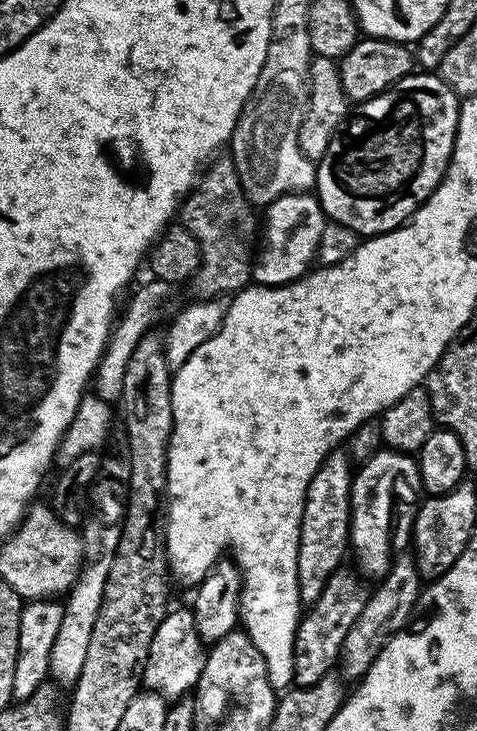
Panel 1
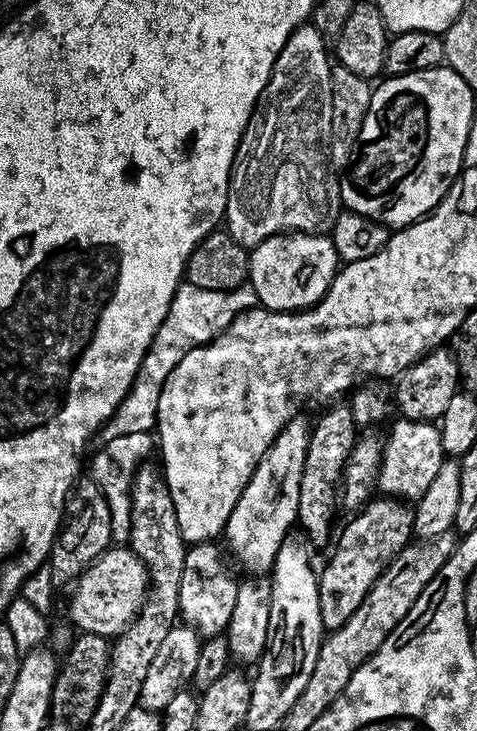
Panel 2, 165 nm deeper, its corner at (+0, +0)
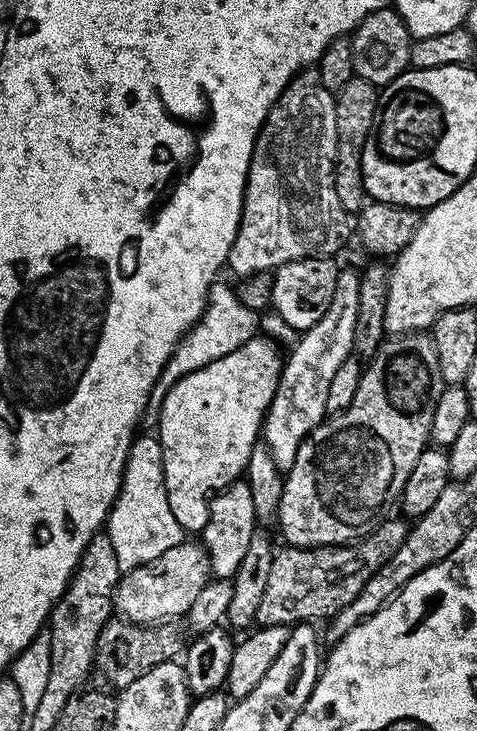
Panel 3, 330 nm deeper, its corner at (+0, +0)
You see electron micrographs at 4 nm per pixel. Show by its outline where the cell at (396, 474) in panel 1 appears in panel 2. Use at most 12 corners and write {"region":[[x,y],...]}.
{"region":[[396,418],[376,488],[415,502],[446,457],[440,429]]}

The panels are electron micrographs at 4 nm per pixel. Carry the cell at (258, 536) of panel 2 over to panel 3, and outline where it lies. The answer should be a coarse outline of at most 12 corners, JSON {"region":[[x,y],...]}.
{"region":[[360,272],[283,361],[262,442],[281,474],[353,355]]}

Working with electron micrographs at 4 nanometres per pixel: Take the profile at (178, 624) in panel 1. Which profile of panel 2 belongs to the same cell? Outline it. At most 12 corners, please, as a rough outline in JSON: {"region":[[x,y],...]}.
{"region":[[216,542],[182,562],[179,619],[204,638],[234,614],[238,580]]}

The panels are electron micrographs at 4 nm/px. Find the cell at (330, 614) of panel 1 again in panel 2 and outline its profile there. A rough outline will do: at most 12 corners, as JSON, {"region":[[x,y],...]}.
{"region":[[373,498],[318,572],[322,626],[354,615],[410,543],[414,508]]}

